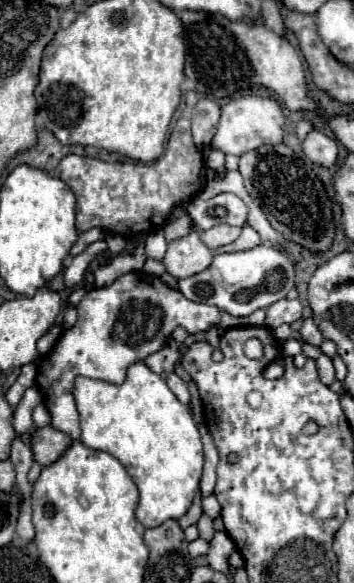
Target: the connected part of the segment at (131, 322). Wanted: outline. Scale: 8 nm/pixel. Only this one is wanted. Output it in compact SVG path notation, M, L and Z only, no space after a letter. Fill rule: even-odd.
M130 271L120 275L108 287L90 289L78 303L76 311L78 321L58 337L52 351L38 363L36 375L36 389L52 417L50 425L74 441L80 439L78 411L72 397L76 375L118 385L124 381L128 365L144 361L148 355L166 347L166 339L176 327L186 329L188 335L196 335L206 333L220 323L218 307L188 301L178 289L172 289L160 277L144 271Z

